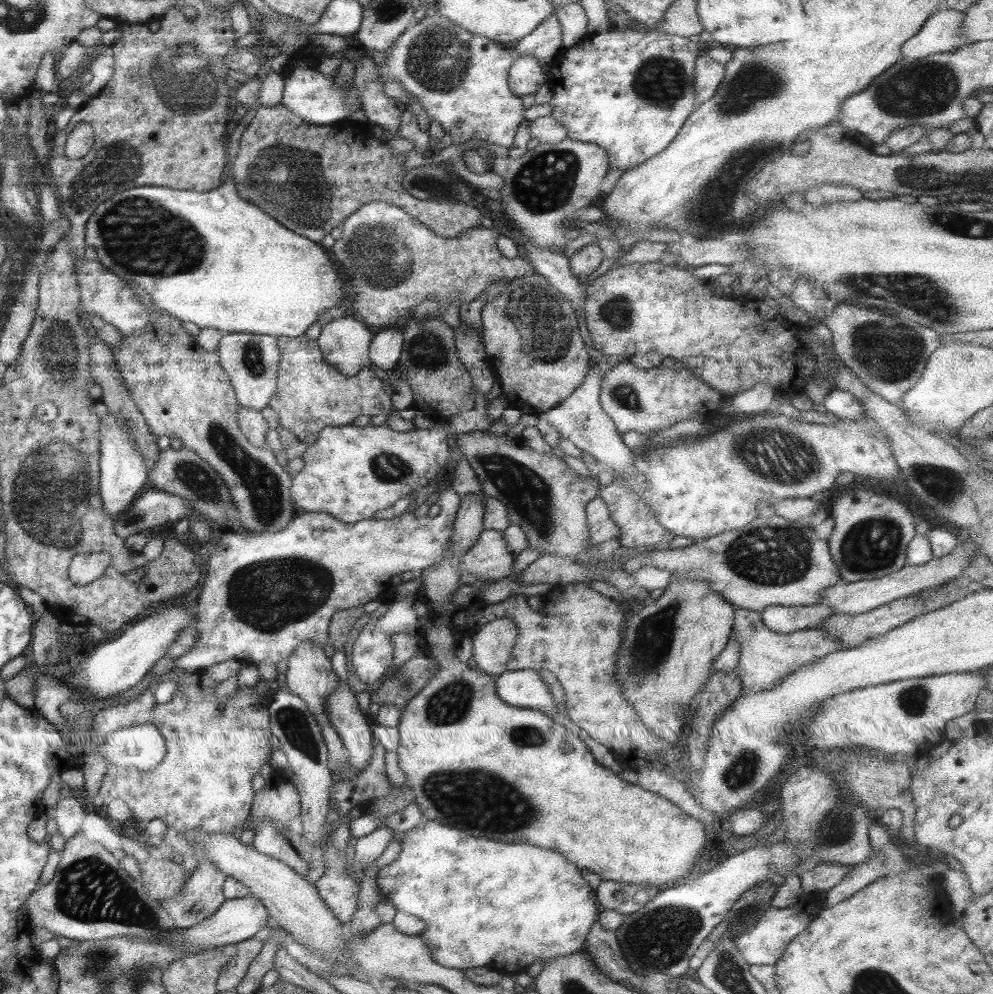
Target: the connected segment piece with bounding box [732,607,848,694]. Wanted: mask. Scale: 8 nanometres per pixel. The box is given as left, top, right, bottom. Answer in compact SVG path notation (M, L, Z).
M737 607L735 612L732 634L738 640L740 655L738 655L738 665L734 672L737 673L741 682L743 694L768 691L795 670L816 663L828 654L848 648L842 646L840 640L836 640L834 636L822 630L809 629L791 634L778 634L764 626L760 613L740 607Z

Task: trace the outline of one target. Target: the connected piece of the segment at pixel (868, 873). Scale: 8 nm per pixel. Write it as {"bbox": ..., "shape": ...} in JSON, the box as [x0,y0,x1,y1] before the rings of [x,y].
{"bbox":[822,822,915,909],"shape":[[[877,822],[871,824],[868,834],[873,855],[850,866],[850,870],[836,886],[822,893],[824,909],[842,902],[845,898],[850,898],[877,878],[899,873],[912,865],[915,866],[898,851],[890,839],[888,829],[882,824]]]}

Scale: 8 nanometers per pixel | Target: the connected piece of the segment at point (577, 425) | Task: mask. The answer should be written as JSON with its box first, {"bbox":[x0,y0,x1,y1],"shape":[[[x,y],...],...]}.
{"bbox":[538,348,643,484],"shape":[[[595,348],[590,350],[591,368],[589,368],[586,378],[582,384],[574,390],[574,392],[563,400],[558,406],[541,413],[538,417],[550,426],[554,426],[559,431],[561,438],[570,440],[576,448],[582,452],[590,454],[595,458],[598,464],[603,463],[607,468],[617,472],[617,474],[625,474],[629,478],[633,478],[637,484],[643,484],[643,478],[637,471],[635,462],[637,460],[634,449],[624,445],[619,430],[614,426],[614,422],[610,420],[608,414],[602,410],[599,399],[601,393],[601,380],[599,370],[594,367],[594,363],[598,362],[600,354],[595,351]]]}

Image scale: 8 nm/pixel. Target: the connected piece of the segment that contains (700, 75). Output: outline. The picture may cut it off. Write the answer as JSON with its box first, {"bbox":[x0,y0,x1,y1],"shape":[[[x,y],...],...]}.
{"bbox":[693,50,725,105],"shape":[[[704,50],[695,62],[693,85],[696,105],[700,105],[714,96],[724,75],[725,66],[712,60]]]}

